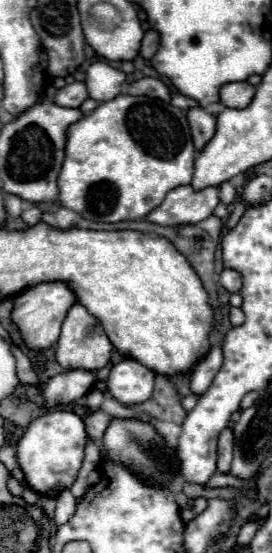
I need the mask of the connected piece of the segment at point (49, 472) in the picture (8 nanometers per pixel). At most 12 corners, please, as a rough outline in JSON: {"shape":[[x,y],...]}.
{"shape":[[71,410],[35,418],[17,464],[39,494],[71,488],[87,432]]}

